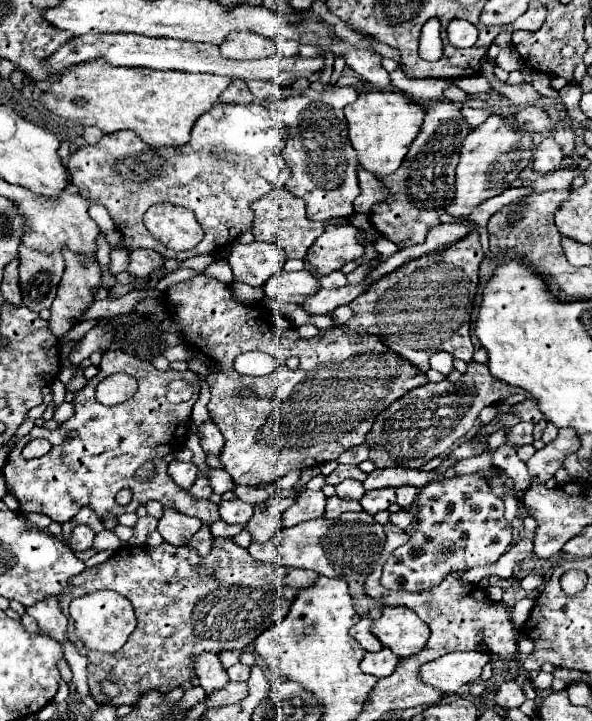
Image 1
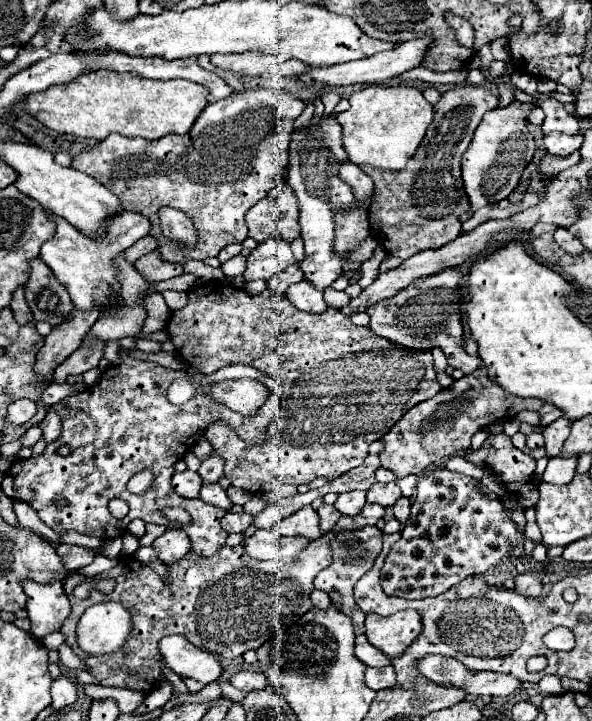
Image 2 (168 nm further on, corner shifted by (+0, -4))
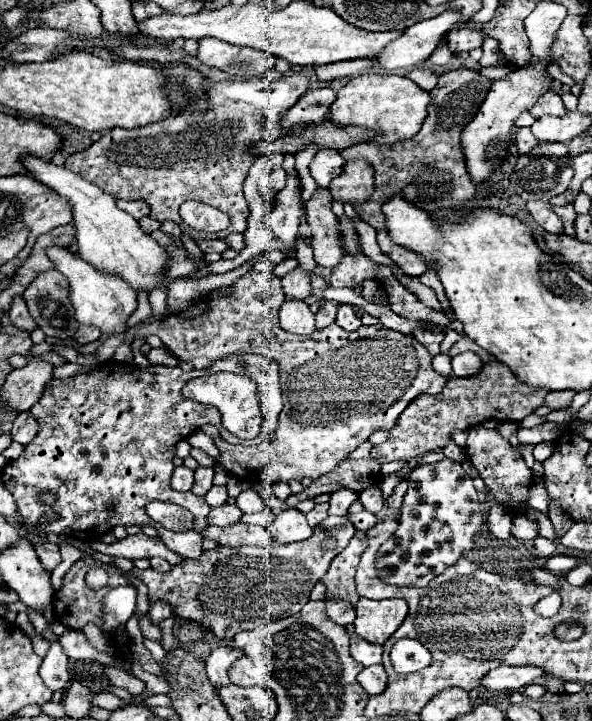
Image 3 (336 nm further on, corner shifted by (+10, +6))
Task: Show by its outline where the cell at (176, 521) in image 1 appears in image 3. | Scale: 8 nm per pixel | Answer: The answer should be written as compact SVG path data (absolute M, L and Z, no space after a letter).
M143 532L135 534L135 536L127 536L115 544L103 544L101 540L99 542L93 542L89 544L93 550L97 552L103 552L103 554L109 554L109 556L121 556L121 558L129 558L129 560L135 560L135 558L153 558L153 556L159 556L159 558L165 558L169 564L177 564L181 562L181 558L177 554L173 554L161 538L151 538Z

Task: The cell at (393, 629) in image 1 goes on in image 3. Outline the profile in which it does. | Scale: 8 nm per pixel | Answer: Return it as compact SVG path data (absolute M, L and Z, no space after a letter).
M359 598L355 606L355 632L373 644L383 644L407 618L405 600L365 600Z

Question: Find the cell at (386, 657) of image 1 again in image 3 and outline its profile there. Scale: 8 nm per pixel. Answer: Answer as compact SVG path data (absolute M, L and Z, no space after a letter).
M381 664L363 668L359 672L357 680L365 688L367 694L381 694L381 690L385 690L385 686L387 686L387 674L385 674L385 668Z

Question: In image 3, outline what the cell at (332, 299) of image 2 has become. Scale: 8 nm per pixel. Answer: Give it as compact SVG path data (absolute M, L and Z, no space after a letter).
M319 300L319 310L315 314L317 318L317 328L325 328L331 322L335 322L335 314L337 314L337 302L333 300Z

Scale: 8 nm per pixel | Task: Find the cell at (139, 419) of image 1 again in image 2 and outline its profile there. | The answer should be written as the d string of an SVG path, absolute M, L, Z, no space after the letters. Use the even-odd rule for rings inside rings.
M125 354L121 356L123 364L107 368L93 386L85 388L79 394L67 396L65 400L51 406L61 416L61 436L55 442L47 444L45 452L39 458L15 460L13 466L5 472L1 490L11 500L27 502L39 514L43 524L53 528L57 534L73 530L87 536L95 536L105 542L123 536L127 532L129 522L135 518L141 518L143 522L163 524L165 527L175 526L173 522L161 516L161 510L165 506L181 506L193 518L191 530L187 530L187 536L191 540L189 552L195 552L205 558L213 556L227 538L227 532L219 526L219 520L225 516L225 512L223 508L215 508L199 498L189 500L175 494L175 490L171 488L175 462L193 450L197 440L203 436L205 428L215 420L223 420L225 424L229 424L241 440L247 440L247 444L267 444L267 428L275 418L279 398L283 394L281 384L269 378L265 372L247 364L229 364L217 370L215 374L189 376L183 370L163 368L155 362L141 362ZM245 376L261 380L269 388L265 408L253 418L243 418L237 412L231 412L229 408L217 404L215 400L203 394L203 388L209 384ZM177 378L189 380L197 388L195 396L183 406L175 406L167 400L167 388ZM61 446L69 446L67 456L57 454ZM141 470L153 472L153 484L147 488L145 494L127 492L127 482ZM55 498L69 500L69 506L55 506ZM111 498L121 498L127 502L129 514L123 520L111 516L107 508Z

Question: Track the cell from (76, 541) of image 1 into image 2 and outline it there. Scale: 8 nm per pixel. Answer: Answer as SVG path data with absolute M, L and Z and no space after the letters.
M59 544L55 550L63 558L63 568L67 568L67 570L79 570L79 568L91 564L95 558L95 554L89 548L81 548L81 546Z

